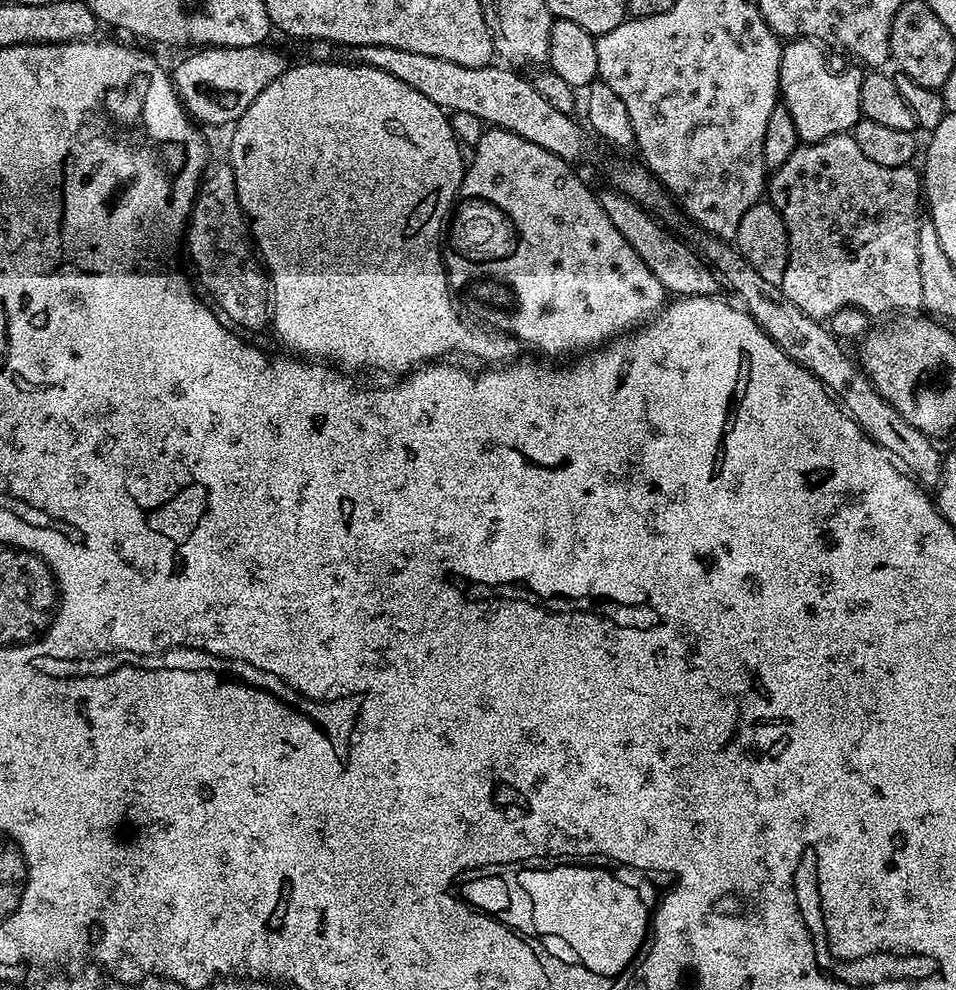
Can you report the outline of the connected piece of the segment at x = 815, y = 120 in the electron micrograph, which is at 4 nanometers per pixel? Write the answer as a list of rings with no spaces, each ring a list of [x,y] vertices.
[[[792,38],[783,45],[780,53],[780,96],[782,97],[782,104],[788,108],[799,139],[805,144],[813,144],[819,140],[825,140],[827,136],[833,136],[839,132],[851,133],[854,125],[857,124],[860,119],[862,119],[860,115],[860,91],[862,90],[862,78],[864,77],[864,72],[856,66],[848,66],[852,68],[846,69],[845,72],[831,72],[830,69],[824,68],[824,56],[822,53],[820,53],[820,51],[822,51],[821,45],[815,40]]]

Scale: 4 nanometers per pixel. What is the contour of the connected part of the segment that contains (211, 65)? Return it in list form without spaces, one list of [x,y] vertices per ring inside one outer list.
[[[264,44],[241,48],[204,46],[193,51],[196,52],[193,56],[186,57],[170,72],[184,111],[201,125],[235,125],[240,116],[246,114],[250,102],[254,102],[254,98],[258,98],[258,94],[262,94],[262,90],[266,90],[266,86],[270,86],[270,82],[274,82],[274,78],[281,76],[290,66],[290,60],[282,53],[268,47]]]

